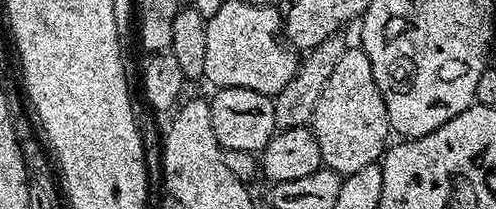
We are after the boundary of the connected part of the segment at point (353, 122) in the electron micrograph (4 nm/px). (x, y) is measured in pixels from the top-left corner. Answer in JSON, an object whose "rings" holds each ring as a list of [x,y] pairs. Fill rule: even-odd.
{"rings":[[[350,46],[343,53],[343,57],[339,57],[335,73],[327,77],[327,85],[323,85],[323,93],[315,105],[311,129],[315,133],[315,141],[319,141],[322,164],[342,177],[359,173],[359,169],[377,163],[384,156],[387,144],[390,142],[389,135],[391,136],[387,105],[383,105],[383,93],[379,93],[379,85],[375,85],[375,73],[371,71],[371,61],[367,59],[367,53],[362,51],[360,46]]]}

